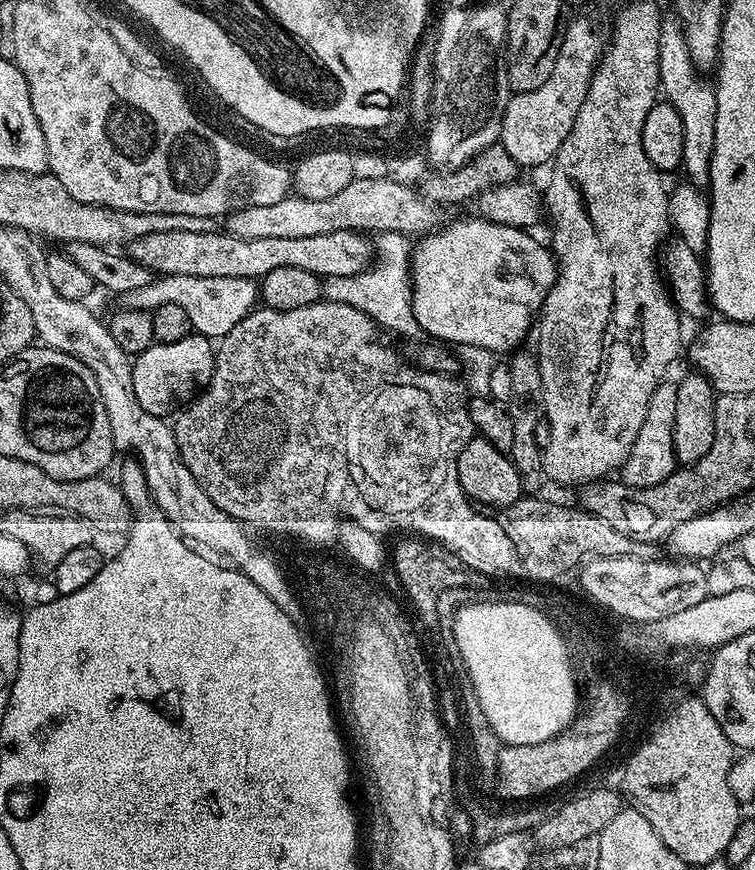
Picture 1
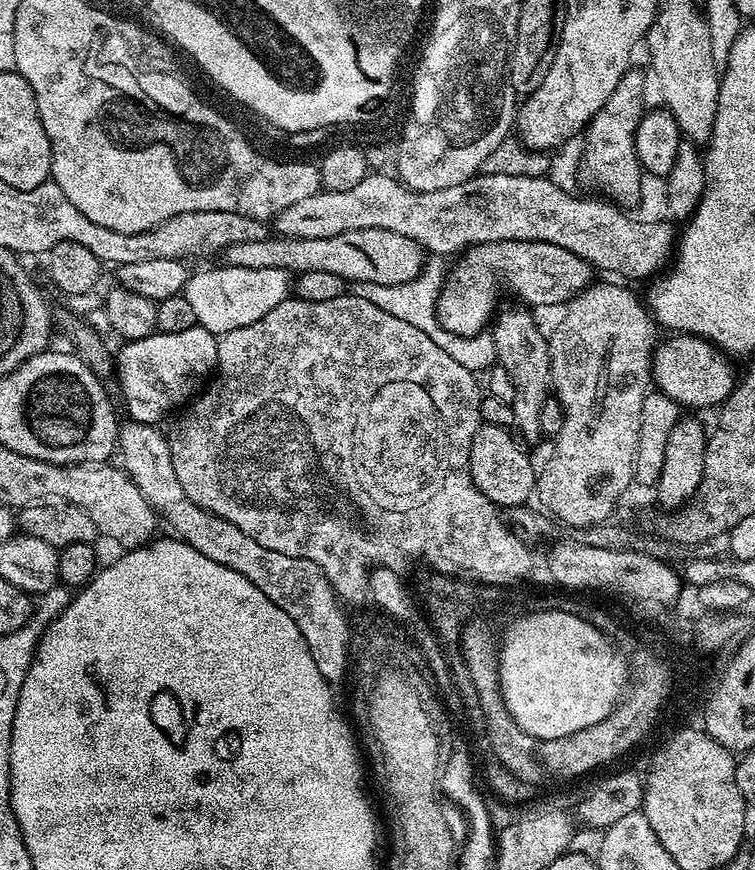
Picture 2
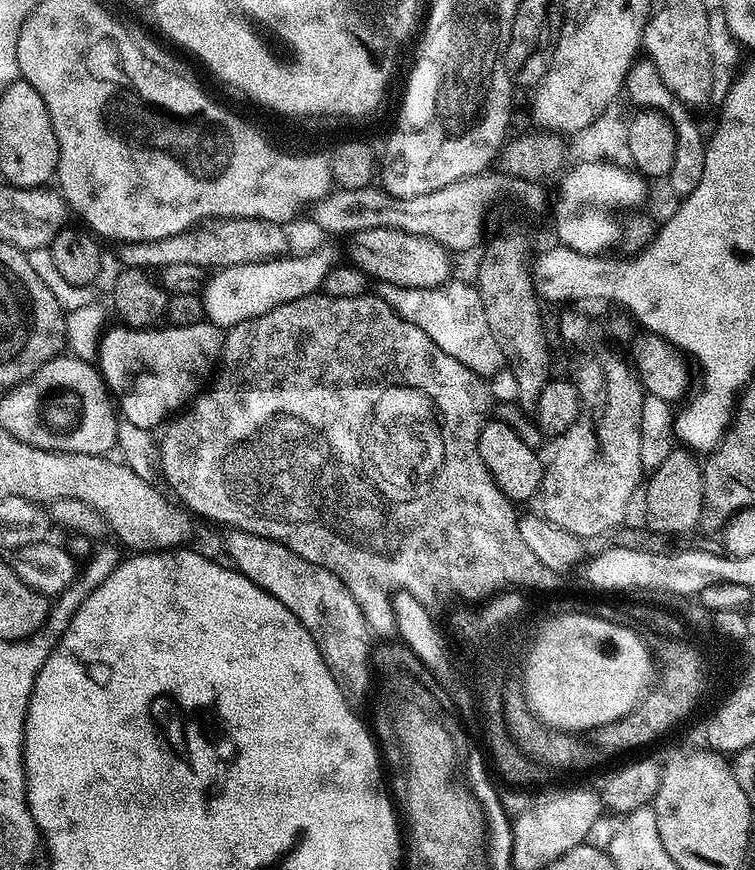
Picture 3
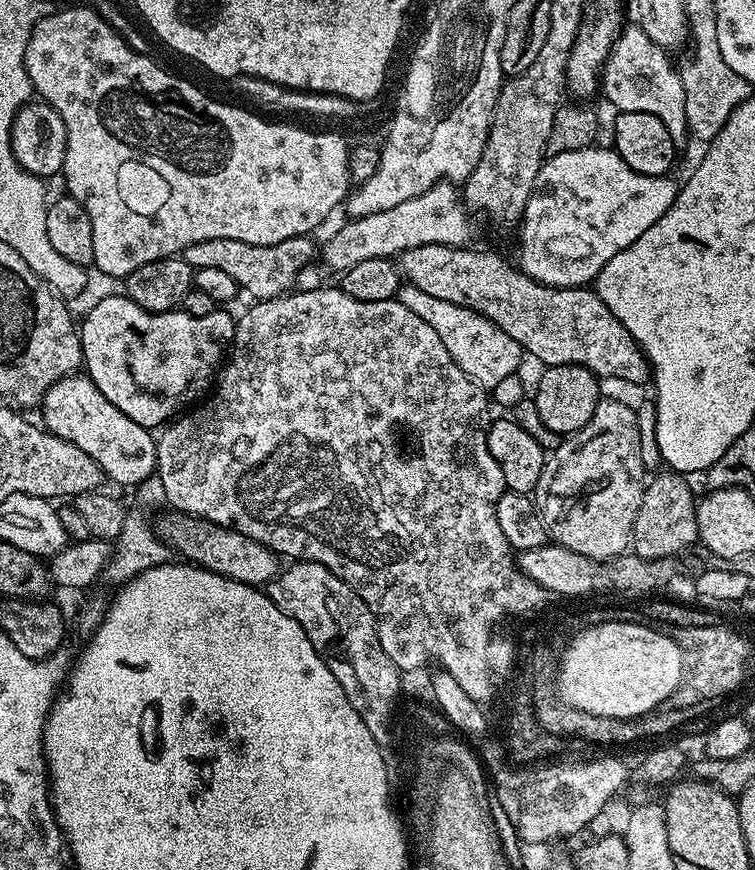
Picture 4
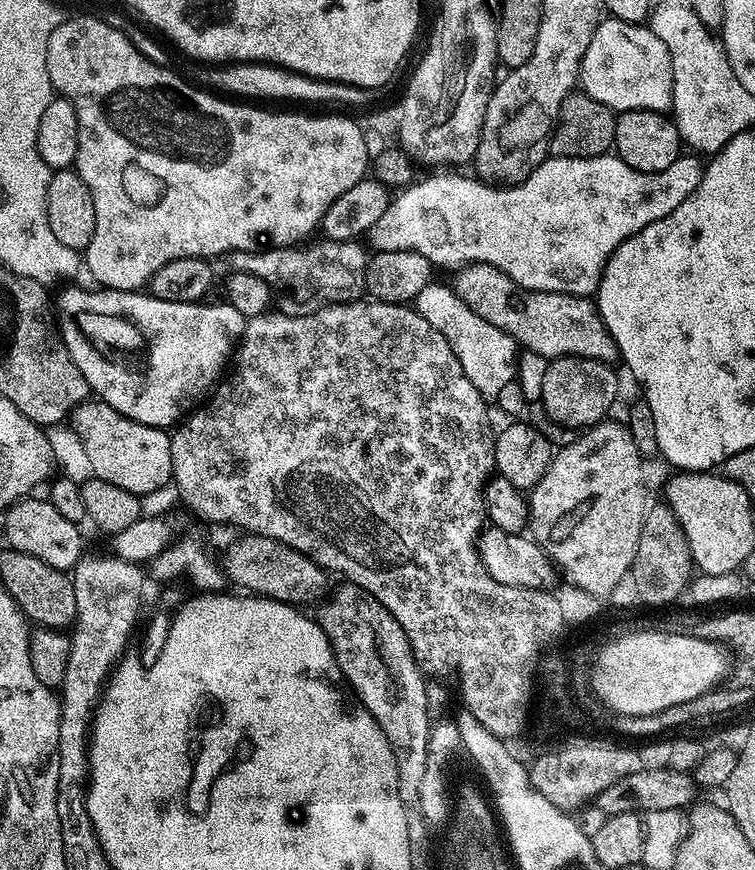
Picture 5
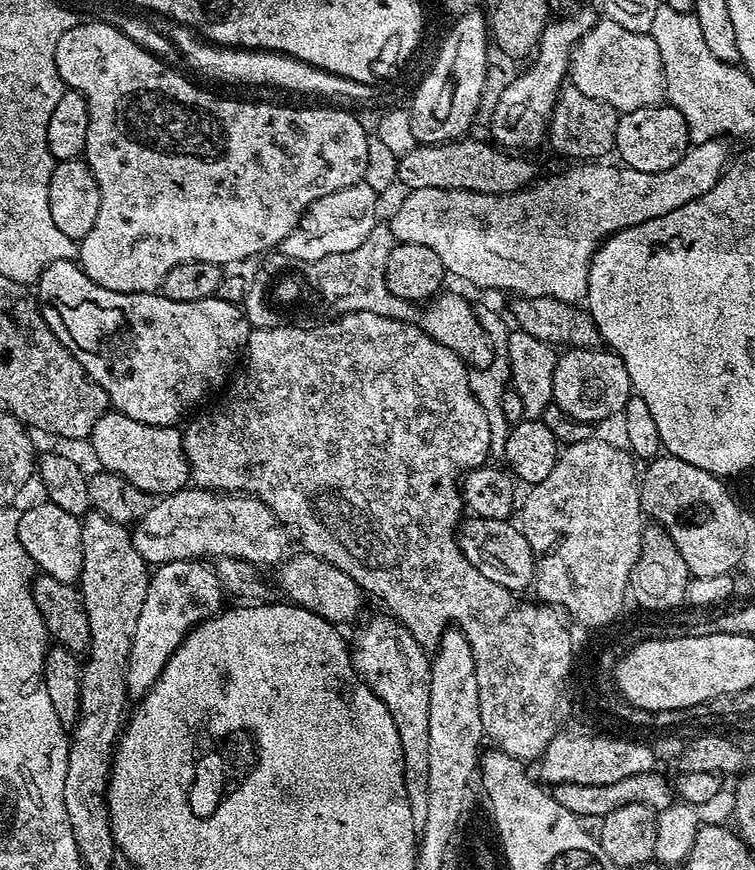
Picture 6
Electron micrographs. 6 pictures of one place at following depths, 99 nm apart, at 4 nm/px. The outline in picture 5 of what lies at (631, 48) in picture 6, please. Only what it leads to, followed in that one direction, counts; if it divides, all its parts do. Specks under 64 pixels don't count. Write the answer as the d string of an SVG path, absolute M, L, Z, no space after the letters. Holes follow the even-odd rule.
M601 19L594 38L590 38L590 46L586 46L578 84L590 98L617 113L630 110L667 113L672 107L670 50L666 50L666 42L643 23Z

